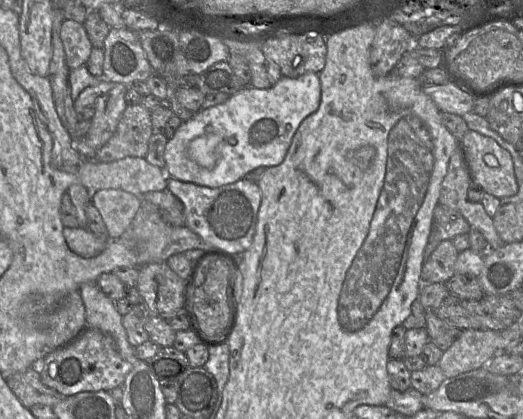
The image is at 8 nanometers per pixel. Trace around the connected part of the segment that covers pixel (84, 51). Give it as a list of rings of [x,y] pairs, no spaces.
[[[65,19],[61,24],[60,38],[69,70],[86,65],[93,46],[84,25]]]

